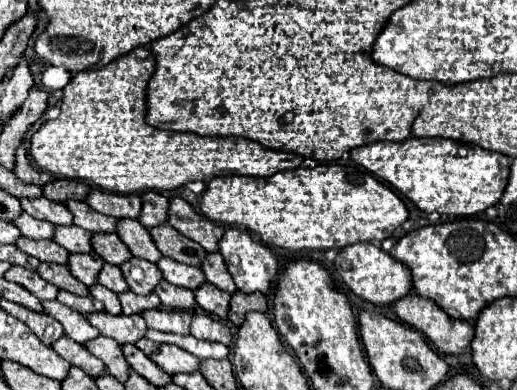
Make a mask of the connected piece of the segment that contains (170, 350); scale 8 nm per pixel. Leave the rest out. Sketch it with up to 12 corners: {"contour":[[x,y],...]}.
{"contour":[[148,338],[136,346],[168,374],[200,370],[190,352],[156,344]]}

